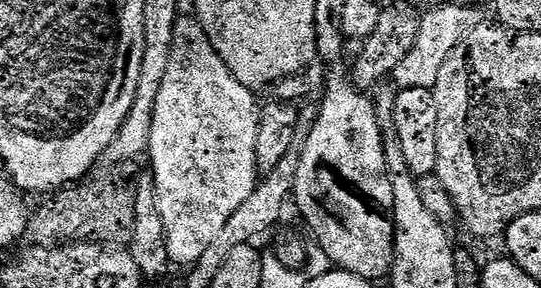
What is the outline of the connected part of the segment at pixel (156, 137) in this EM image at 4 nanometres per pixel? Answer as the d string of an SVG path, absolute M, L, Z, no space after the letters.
M179 16L172 32L171 55L160 93L156 95L156 108L152 112L152 136L150 137L149 173L154 175L154 199L160 208L160 220L164 220L164 232L168 240L168 256L175 267L189 268L204 256L208 244L216 240L216 232L228 224L232 212L252 196L260 181L257 168L256 142L260 111L255 91L240 84L236 76L220 60L212 40L193 16Z

